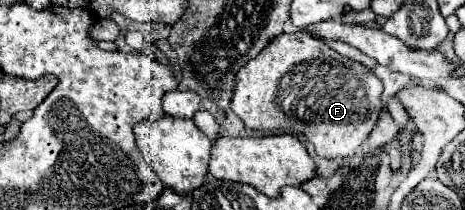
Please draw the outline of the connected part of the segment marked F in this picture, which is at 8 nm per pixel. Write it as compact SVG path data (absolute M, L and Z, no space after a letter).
M305 30L275 36L257 58L249 60L235 78L235 94L231 98L233 112L253 130L283 130L299 134L315 146L321 158L351 156L355 148L371 134L381 114L383 82L371 72L371 68L345 58L331 50L323 40L311 36Z

